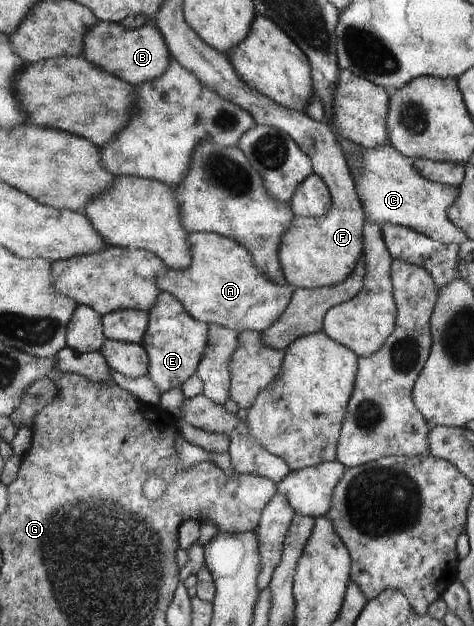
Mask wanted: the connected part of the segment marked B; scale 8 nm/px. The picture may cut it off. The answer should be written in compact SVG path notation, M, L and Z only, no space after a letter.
M98 22L86 34L82 56L98 67L134 85L144 85L160 79L171 64L170 49L156 24L146 23L138 29L124 29L118 23Z

